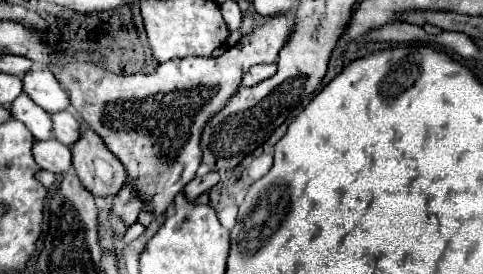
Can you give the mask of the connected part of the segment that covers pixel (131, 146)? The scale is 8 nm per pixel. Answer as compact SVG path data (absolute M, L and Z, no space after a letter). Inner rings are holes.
M274 16L270 24L256 26L244 40L240 40L236 46L228 48L222 56L214 58L174 58L168 62L162 62L156 72L152 74L132 74L132 76L116 76L100 66L94 66L90 62L70 60L62 72L54 72L62 84L70 92L70 102L76 108L78 116L90 124L90 128L104 140L106 148L124 164L128 178L134 184L136 196L142 200L142 204L152 206L154 218L162 216L174 202L176 194L196 176L196 170L200 166L202 150L198 148L198 136L202 132L202 124L226 104L226 100L238 90L242 74L256 66L256 64L270 64L276 62L278 52L282 44L286 44L286 36L290 34L290 24L294 24L290 18Z

